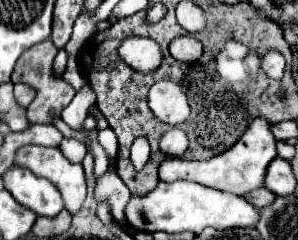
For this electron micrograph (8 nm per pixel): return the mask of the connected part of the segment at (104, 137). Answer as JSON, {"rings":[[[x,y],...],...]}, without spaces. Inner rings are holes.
{"rings":[[[111,127],[99,131],[99,143],[107,149],[107,153],[109,153],[109,161],[113,163],[115,153],[117,153],[117,137],[115,137],[115,133],[113,133]]]}

